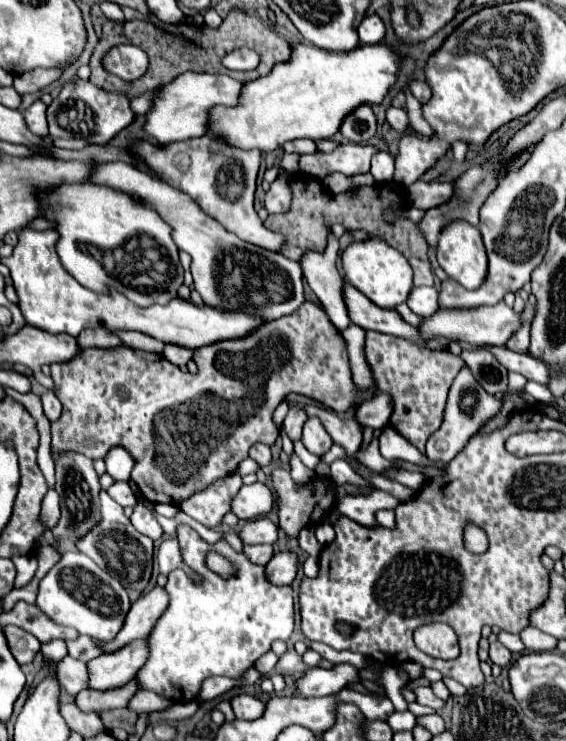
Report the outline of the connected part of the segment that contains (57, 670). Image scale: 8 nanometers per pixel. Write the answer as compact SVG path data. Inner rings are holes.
M64 656L60 662L54 662L54 674L56 674L56 680L60 684L60 688L74 696L76 692L84 690L86 688L86 680L88 680L88 672L86 672L86 666L84 662L78 662L70 656Z

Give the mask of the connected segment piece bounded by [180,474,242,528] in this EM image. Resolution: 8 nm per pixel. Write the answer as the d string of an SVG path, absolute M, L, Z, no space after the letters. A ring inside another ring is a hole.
M240 474L226 476L224 480L212 484L212 488L192 494L188 500L184 500L184 504L180 504L180 510L204 526L216 528L222 524L222 518L230 512L232 500L240 492L240 488Z

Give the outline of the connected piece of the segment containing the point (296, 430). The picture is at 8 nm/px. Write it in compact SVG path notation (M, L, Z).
M290 408L288 416L284 418L284 424L282 424L282 428L284 428L286 436L288 436L292 442L300 440L300 436L302 436L302 426L304 426L306 418L308 418L308 416L306 416L304 412L300 412L298 408Z

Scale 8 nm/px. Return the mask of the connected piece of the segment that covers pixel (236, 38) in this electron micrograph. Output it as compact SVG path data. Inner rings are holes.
M232 8L228 12L228 16L224 18L224 22L218 26L218 28L210 28L210 26L194 26L194 24L176 24L176 26L170 26L170 24L164 24L160 22L154 14L150 14L148 20L128 20L120 26L120 22L104 22L104 32L102 32L102 38L98 42L98 46L94 48L92 52L92 58L90 58L90 68L92 68L92 76L90 76L90 82L96 84L98 88L106 90L106 92L124 92L124 96L128 96L130 100L144 94L144 92L150 92L154 90L156 86L176 78L180 72L186 72L186 70L194 70L194 72L208 72L208 74L226 74L226 76L232 76L234 80L238 82L250 82L250 80L256 80L264 74L268 74L272 70L272 66L276 62L282 62L282 58L290 58L290 44L286 38L278 36L274 30L270 30L268 26L264 26L260 22L258 16L250 16L246 14L244 10L240 8ZM116 42L134 42L136 46L140 46L148 58L150 58L150 66L146 70L146 74L142 78L138 78L136 82L124 82L124 80L116 80L116 76L108 74L104 68L102 68L102 56L116 44ZM242 46L248 46L252 50L258 52L260 56L260 64L258 68L250 70L250 72L236 72L236 70L228 70L224 64L222 64L222 58L236 50L236 48L242 48Z

